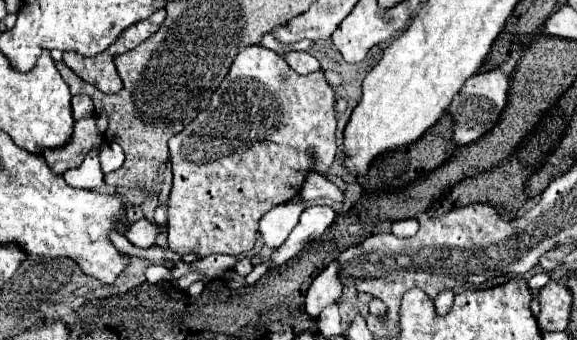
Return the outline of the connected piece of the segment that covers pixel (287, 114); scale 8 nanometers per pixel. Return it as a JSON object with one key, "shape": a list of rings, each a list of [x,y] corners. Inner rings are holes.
{"shape":[[[252,45],[252,47],[242,49],[236,55],[234,63],[230,65],[230,71],[224,77],[222,85],[214,91],[208,107],[204,111],[200,111],[200,115],[188,127],[184,127],[184,131],[180,131],[178,135],[174,135],[170,139],[170,163],[172,163],[174,179],[172,179],[172,191],[170,191],[170,197],[168,197],[168,225],[166,225],[168,247],[174,253],[178,253],[178,255],[198,253],[200,259],[206,257],[206,255],[212,255],[212,253],[228,253],[228,255],[234,255],[234,257],[248,253],[254,247],[260,217],[266,211],[270,211],[272,207],[276,207],[280,203],[286,203],[294,195],[298,195],[298,191],[302,189],[302,183],[304,183],[304,179],[306,179],[306,175],[310,171],[318,171],[322,175],[332,165],[334,155],[336,155],[336,139],[334,139],[334,131],[336,131],[336,117],[334,117],[334,113],[336,111],[334,111],[334,101],[336,101],[334,89],[328,85],[328,81],[326,81],[322,71],[300,75],[284,61],[282,55],[270,51],[270,49],[262,47],[262,45]],[[312,153],[316,153],[316,159],[318,159],[316,167],[310,165],[310,155]]]}

